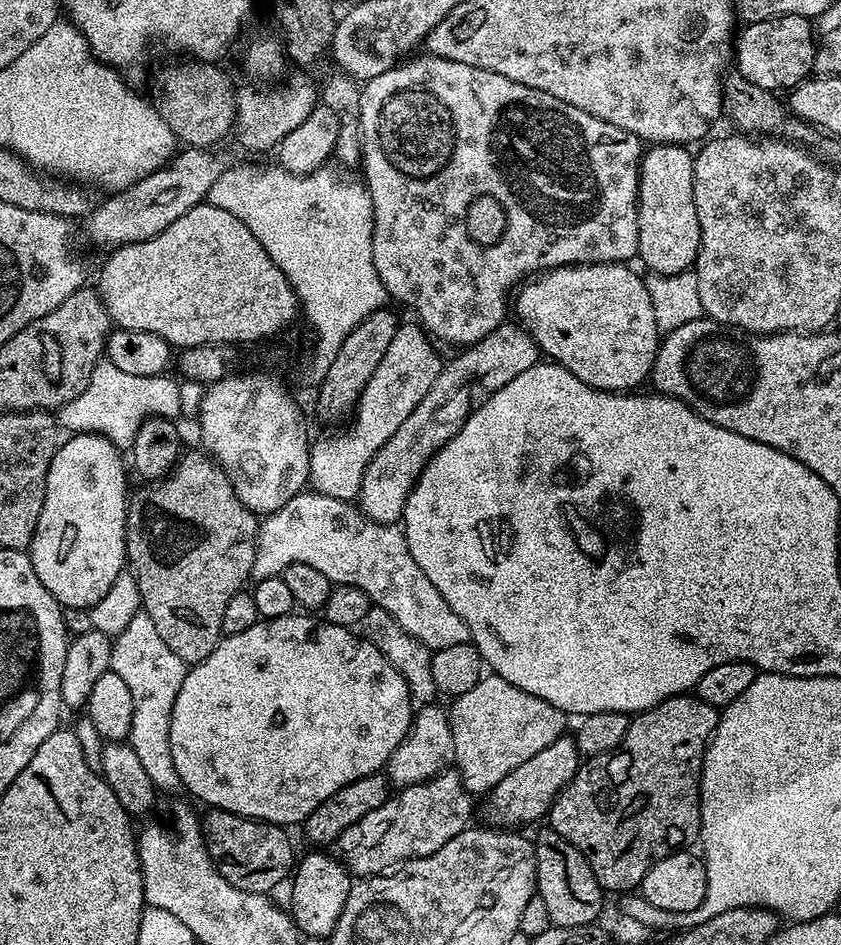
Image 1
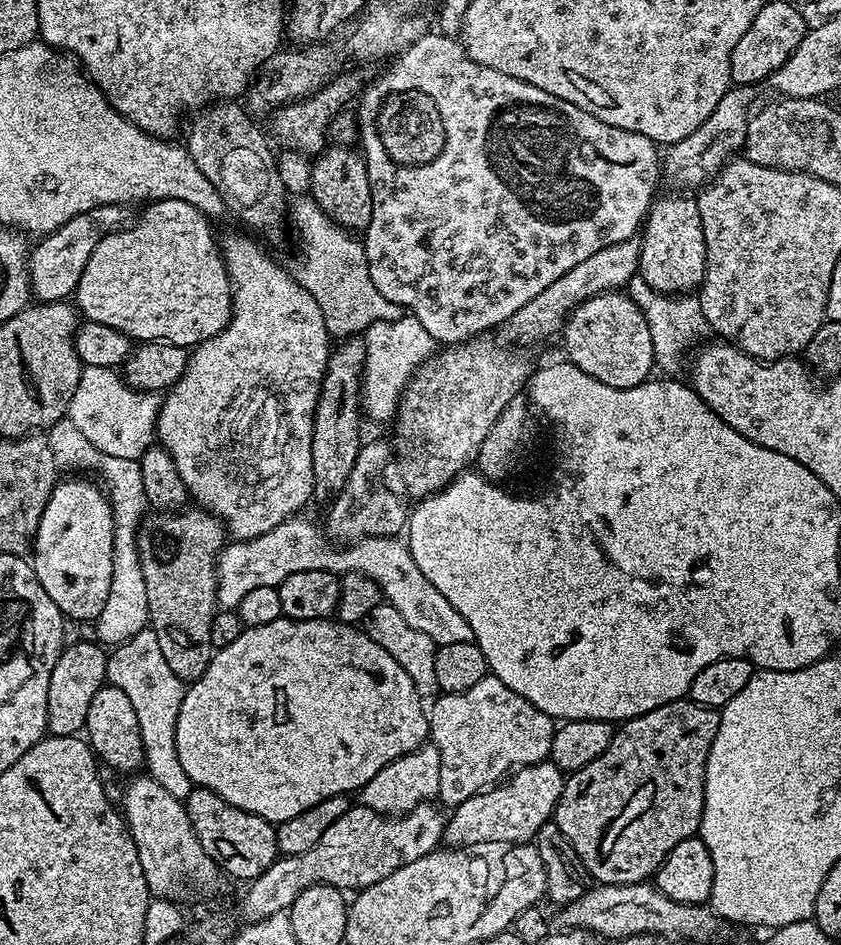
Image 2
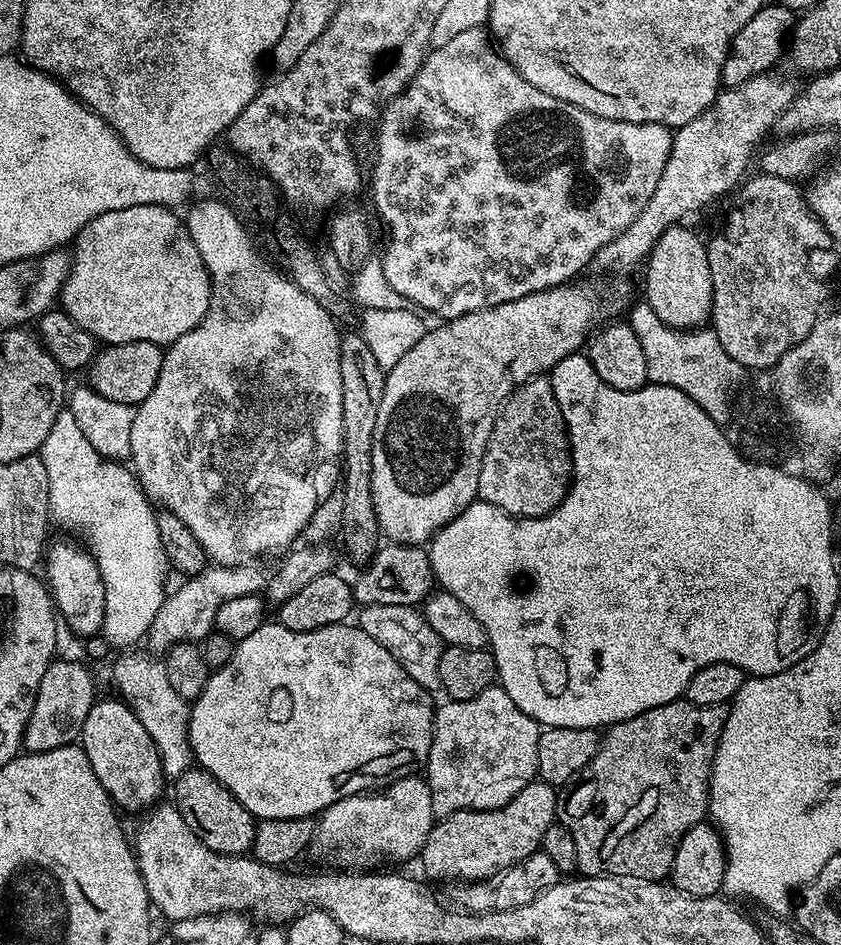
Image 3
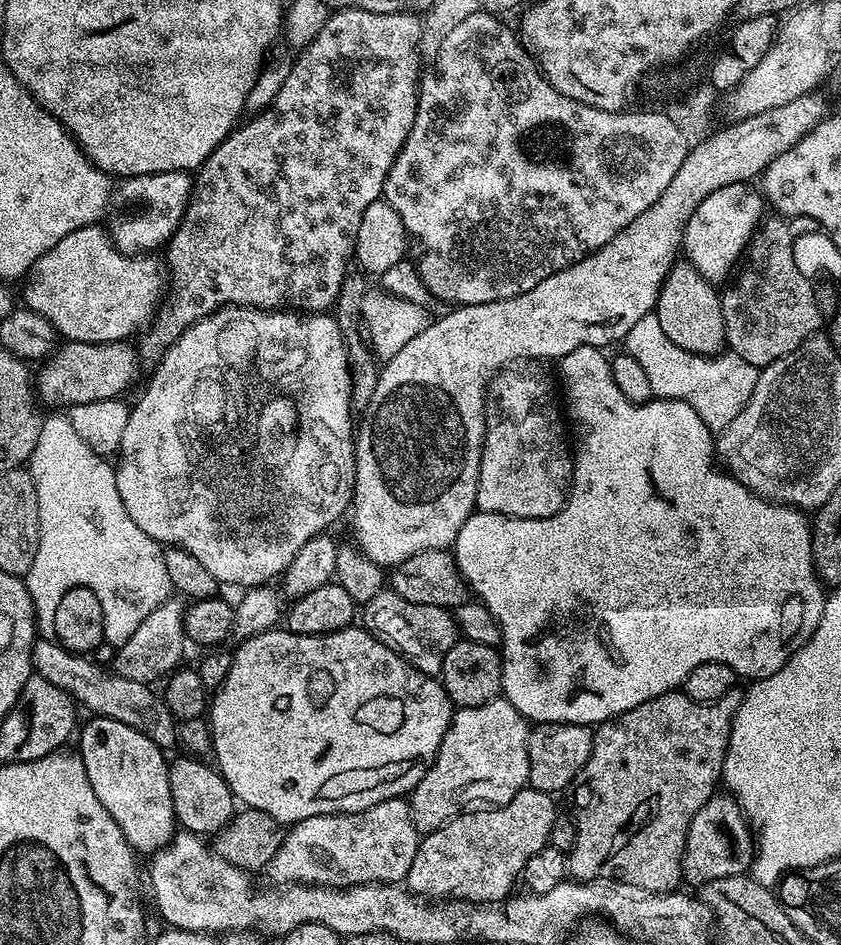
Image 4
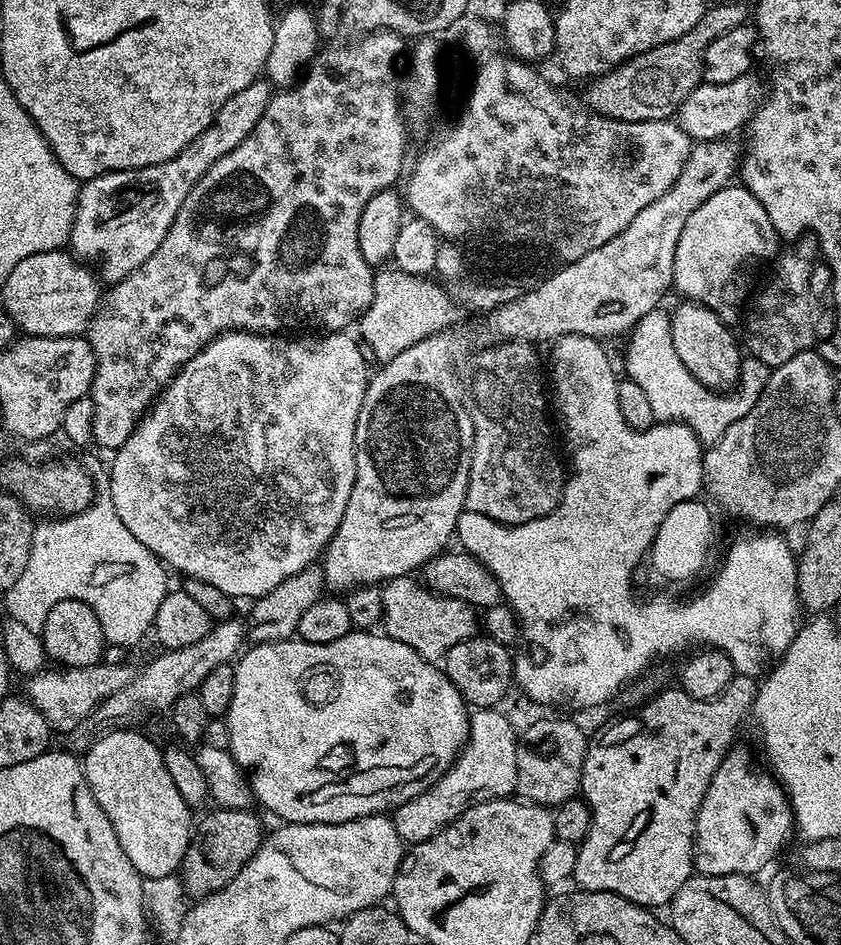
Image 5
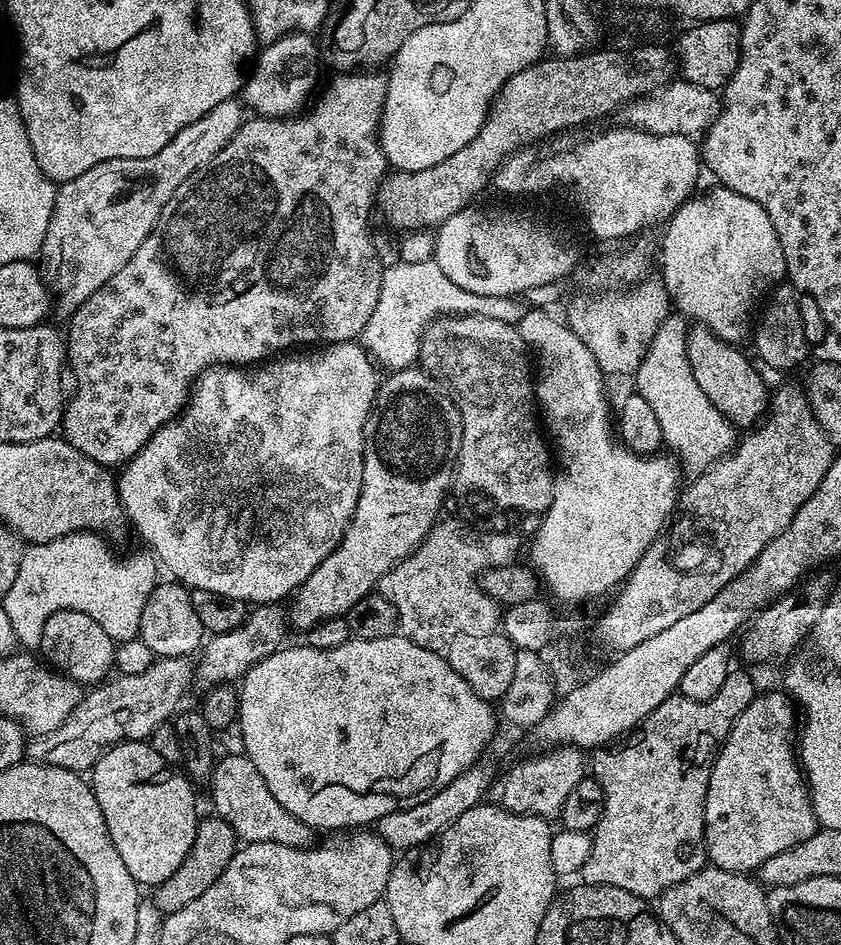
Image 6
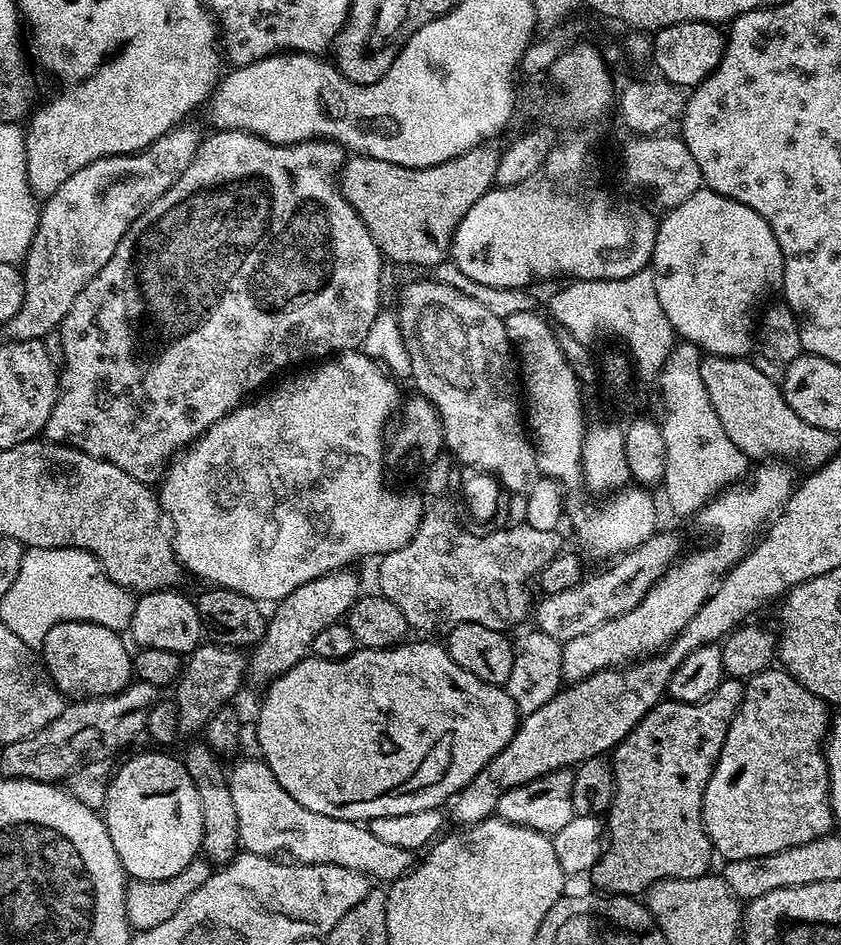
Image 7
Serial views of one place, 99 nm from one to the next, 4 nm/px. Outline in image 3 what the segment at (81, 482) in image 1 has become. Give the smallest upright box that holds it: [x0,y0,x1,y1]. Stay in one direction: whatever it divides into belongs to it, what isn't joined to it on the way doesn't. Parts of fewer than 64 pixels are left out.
[46,540,106,638]

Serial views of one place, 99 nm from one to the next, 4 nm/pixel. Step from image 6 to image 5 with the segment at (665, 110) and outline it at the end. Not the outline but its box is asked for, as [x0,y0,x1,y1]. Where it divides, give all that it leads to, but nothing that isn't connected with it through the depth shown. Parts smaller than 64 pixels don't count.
[678,74,766,142]

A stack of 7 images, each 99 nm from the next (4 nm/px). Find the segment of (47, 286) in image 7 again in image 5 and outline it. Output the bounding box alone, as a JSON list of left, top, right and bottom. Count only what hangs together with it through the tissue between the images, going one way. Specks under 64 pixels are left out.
[68,79,273,286]

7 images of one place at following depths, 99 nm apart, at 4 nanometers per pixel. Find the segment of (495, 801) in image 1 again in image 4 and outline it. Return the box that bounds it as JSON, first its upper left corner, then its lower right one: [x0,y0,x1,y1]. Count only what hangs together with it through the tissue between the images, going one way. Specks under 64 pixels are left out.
[406,786,558,902]

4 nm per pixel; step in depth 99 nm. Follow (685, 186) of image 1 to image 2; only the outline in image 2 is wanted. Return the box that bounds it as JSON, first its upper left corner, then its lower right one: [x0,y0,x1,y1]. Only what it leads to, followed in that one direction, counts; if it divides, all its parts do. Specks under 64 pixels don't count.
[638,194,706,294]

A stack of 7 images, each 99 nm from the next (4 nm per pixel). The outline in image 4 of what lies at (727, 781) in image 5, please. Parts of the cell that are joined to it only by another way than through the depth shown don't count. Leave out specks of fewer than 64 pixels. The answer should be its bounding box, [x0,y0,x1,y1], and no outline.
[682,794,754,886]

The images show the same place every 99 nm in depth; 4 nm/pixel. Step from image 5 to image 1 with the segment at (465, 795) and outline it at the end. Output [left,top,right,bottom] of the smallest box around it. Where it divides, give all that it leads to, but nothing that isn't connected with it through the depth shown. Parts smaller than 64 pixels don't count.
[448,674,566,794]

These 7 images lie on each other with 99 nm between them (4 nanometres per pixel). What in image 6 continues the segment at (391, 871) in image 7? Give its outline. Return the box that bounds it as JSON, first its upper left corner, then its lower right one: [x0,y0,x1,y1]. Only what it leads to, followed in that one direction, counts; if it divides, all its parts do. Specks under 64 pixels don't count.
[211,755,313,848]

